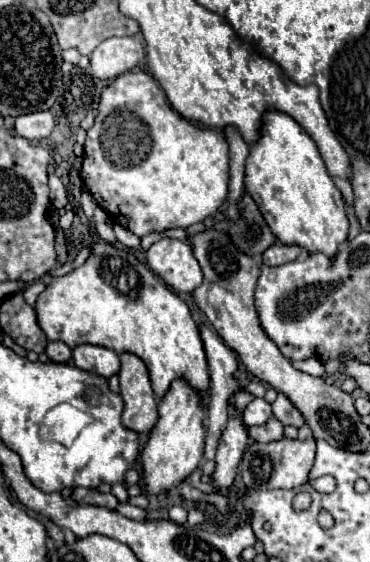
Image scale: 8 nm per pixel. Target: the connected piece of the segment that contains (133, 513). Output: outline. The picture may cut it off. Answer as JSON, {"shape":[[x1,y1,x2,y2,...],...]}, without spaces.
{"shape":[[118,504,118,506,114,508,114,512,126,516,126,518,130,518,130,520,138,520,138,522,144,522,144,520,146,520,146,510,136,508,136,506,132,506,132,504]]}

